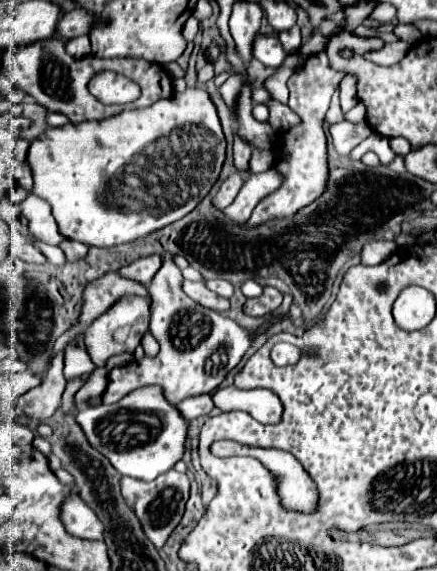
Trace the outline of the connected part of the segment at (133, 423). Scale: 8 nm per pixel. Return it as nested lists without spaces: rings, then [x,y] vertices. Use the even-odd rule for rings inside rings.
[[[141,388],[121,398],[117,404],[83,408],[75,418],[89,444],[123,476],[155,480],[159,474],[171,470],[185,452],[187,424],[181,420],[177,408],[161,396],[161,388]]]

